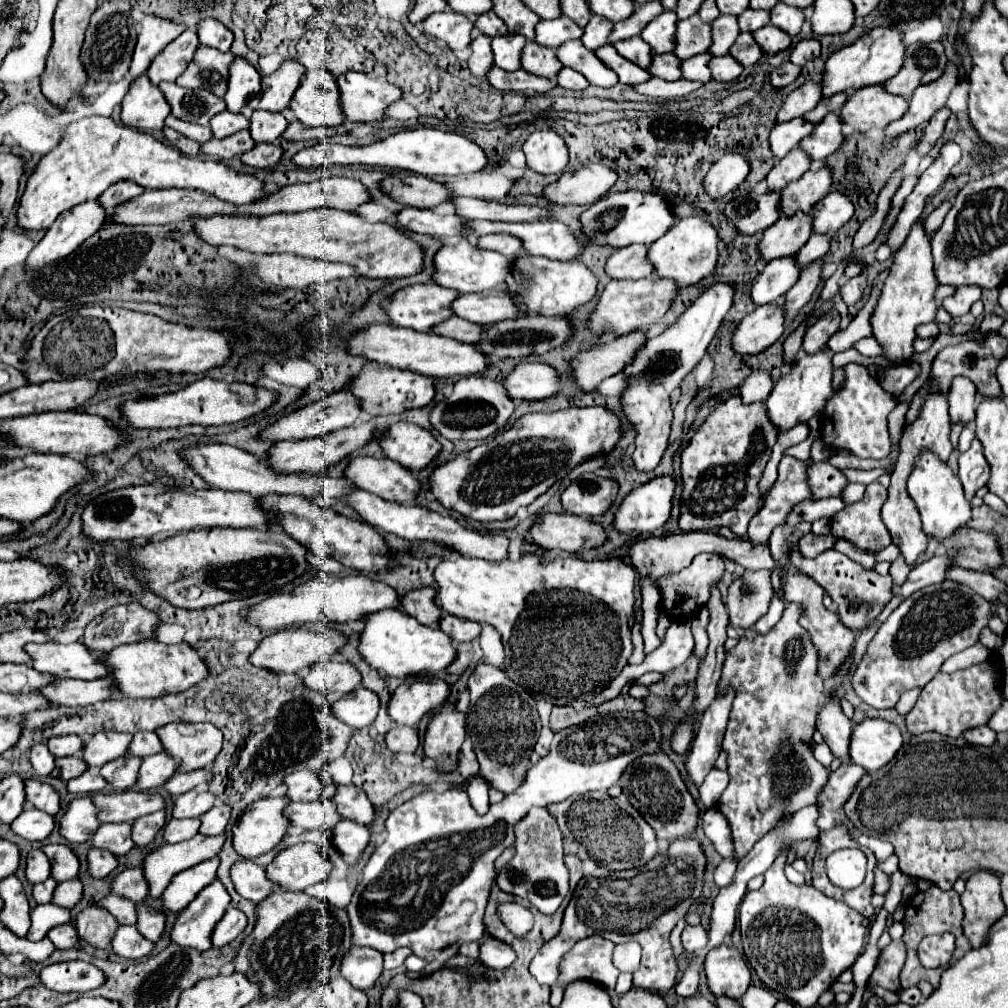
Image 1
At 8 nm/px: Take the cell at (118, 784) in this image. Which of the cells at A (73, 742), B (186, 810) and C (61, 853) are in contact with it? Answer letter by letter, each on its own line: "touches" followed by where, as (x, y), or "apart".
A: apart
B: apart
C: apart

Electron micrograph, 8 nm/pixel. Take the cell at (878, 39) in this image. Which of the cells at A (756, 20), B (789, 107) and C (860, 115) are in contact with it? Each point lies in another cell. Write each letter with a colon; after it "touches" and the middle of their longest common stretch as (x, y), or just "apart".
A: apart
B: touches (820, 89)
C: touches (864, 86)

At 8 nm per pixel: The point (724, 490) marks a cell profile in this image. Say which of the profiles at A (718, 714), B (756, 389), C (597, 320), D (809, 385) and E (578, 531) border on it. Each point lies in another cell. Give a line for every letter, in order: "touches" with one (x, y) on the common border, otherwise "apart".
A: apart
B: touches (750, 402)
C: apart
D: touches (770, 417)
E: apart

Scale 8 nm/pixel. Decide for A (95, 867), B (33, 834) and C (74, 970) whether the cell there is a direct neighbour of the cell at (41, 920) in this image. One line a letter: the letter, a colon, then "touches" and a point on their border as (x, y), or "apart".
A: apart
B: apart
C: apart

